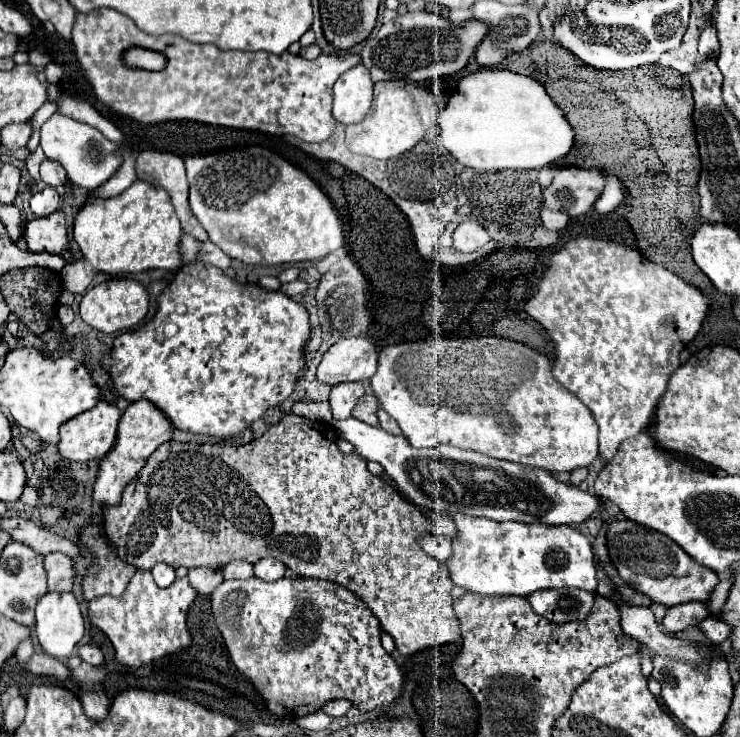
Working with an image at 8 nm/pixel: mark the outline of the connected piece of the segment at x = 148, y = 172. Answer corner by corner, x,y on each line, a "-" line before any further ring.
142,151
136,157
136,175
142,181
148,181
156,187
162,187
170,193
182,229
194,235
198,241
206,241
208,233
192,215
188,205
188,181
184,161
178,155
162,151

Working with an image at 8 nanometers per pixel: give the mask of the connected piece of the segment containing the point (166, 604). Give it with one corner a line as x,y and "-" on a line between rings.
136,571
136,575
132,577
128,589
124,591
122,597
96,597
90,601
90,621
94,627
102,629
108,639
112,641
114,649
116,649
116,659
122,665
128,667
142,667
150,661
156,661
164,655
170,653
178,653
180,649
190,645
190,633
188,633
188,625
186,625
186,613
190,603
194,603
194,599
198,597
196,589
190,585
188,577
184,579
176,579
170,587
160,589
154,581
152,581
152,573
150,571

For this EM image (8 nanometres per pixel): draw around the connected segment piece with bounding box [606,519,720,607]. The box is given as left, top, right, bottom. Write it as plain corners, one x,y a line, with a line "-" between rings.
624,519
614,521
608,527
606,537
612,563
622,575
622,579
628,581
628,585
632,585
634,589
640,589
642,593
652,597
654,603
662,603
668,607
686,601
706,603
714,587
720,583
720,577
712,569
706,569
704,565
696,563
688,553
684,553
684,549
678,543
654,529

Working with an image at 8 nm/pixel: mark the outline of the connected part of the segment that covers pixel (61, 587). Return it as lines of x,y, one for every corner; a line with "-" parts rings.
50,553
44,561
48,573
48,591
72,591
74,585
74,561
64,553

